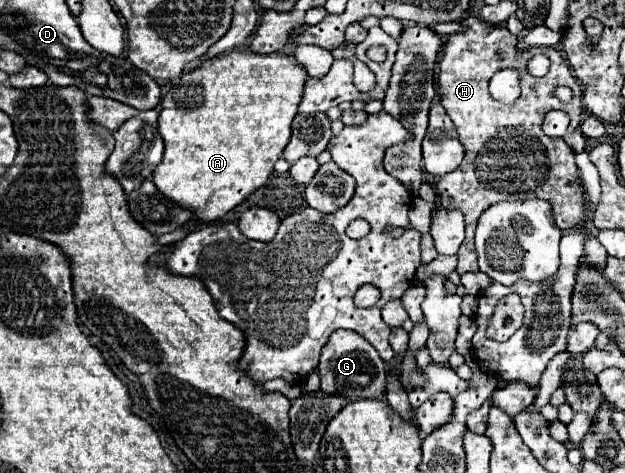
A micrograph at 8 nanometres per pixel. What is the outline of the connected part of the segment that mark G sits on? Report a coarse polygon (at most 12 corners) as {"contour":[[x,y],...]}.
{"contour":[[352,330],[320,356],[322,392],[382,398],[386,366]]}

